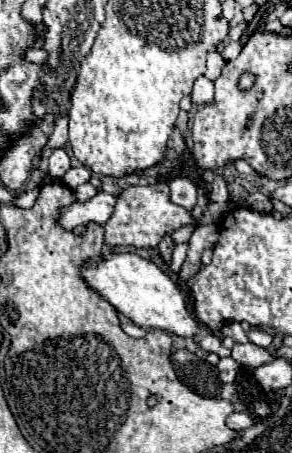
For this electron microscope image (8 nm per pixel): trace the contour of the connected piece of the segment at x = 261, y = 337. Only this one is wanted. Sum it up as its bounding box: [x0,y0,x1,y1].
[245,326,273,348]

